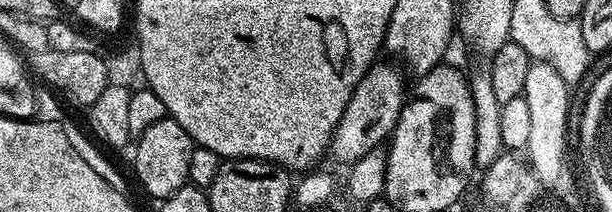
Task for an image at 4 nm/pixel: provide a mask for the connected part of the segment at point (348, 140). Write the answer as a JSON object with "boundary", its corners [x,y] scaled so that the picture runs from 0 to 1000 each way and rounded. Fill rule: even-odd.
{"boundary":[[[614,292],[608,307],[595,368],[588,368],[582,425],[575,425],[569,500],[562,500],[562,538],[549,594],[536,703],[538,731],[546,731],[560,783],[578,774],[595,745],[601,708],[629,684],[644,632],[644,604],[650,590],[657,509],[667,467],[667,396],[663,415],[663,377],[657,363],[658,325],[649,297],[636,297]]]}

